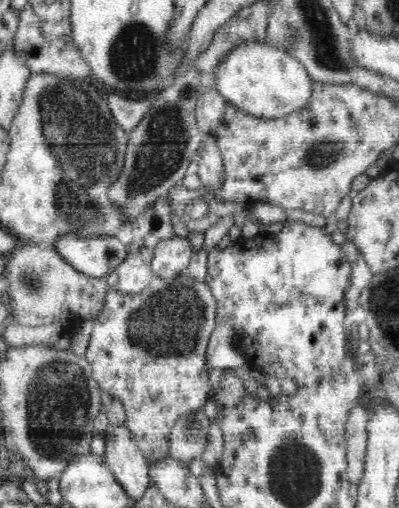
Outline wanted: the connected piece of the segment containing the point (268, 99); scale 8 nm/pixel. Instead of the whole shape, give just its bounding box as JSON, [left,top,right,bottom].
[214,42,315,119]

